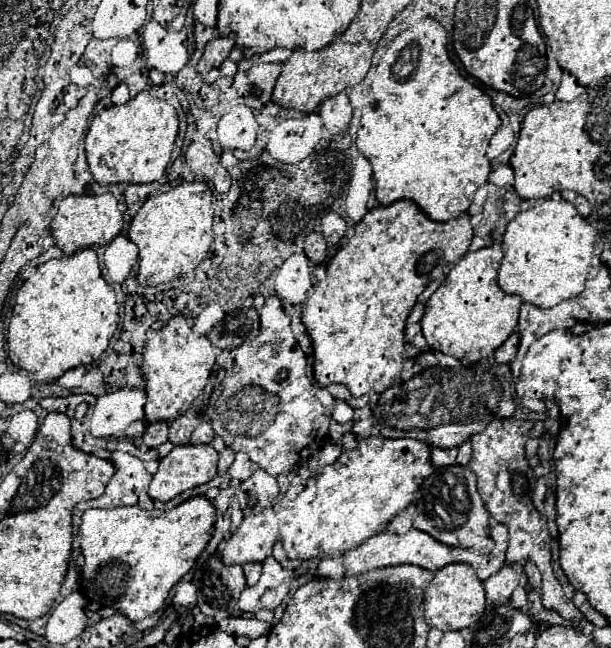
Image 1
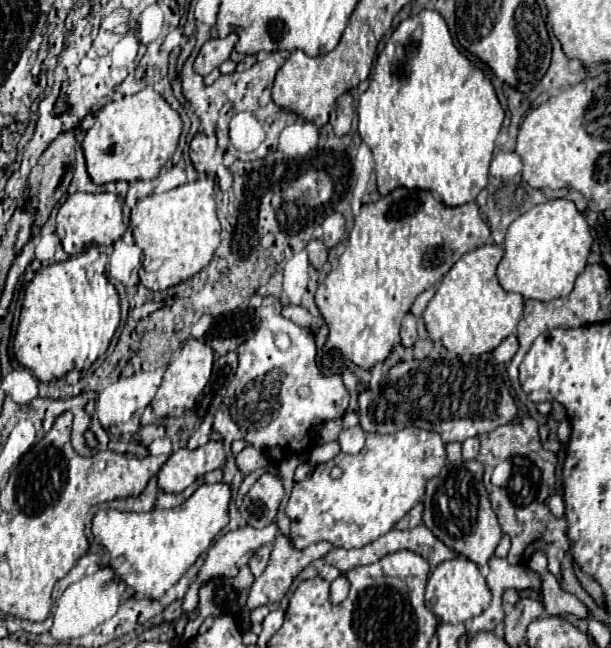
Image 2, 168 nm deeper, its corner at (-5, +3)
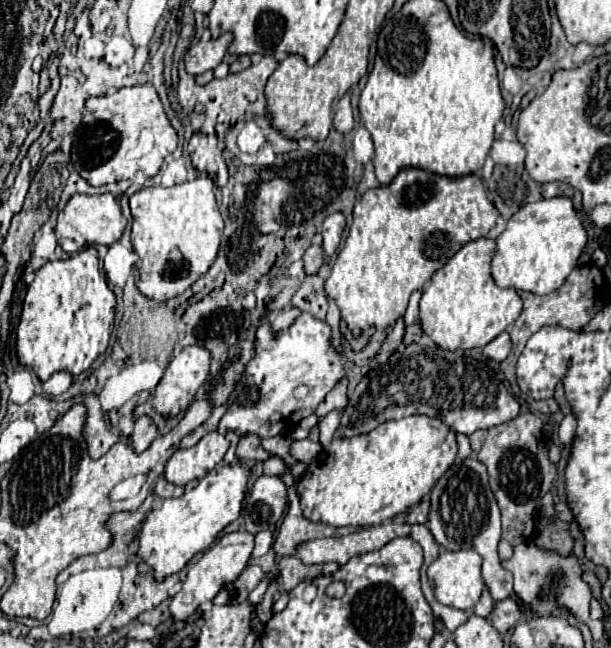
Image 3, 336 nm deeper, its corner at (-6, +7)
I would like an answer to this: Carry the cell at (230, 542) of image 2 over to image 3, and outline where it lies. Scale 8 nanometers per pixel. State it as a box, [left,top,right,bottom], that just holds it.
[170,531,254,621]

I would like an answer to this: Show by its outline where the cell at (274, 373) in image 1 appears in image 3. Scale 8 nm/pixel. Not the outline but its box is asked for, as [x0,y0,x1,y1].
[218,313,346,437]

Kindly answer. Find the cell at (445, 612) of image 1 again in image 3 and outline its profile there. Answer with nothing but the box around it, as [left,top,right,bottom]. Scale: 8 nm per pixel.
[428,549,486,611]

